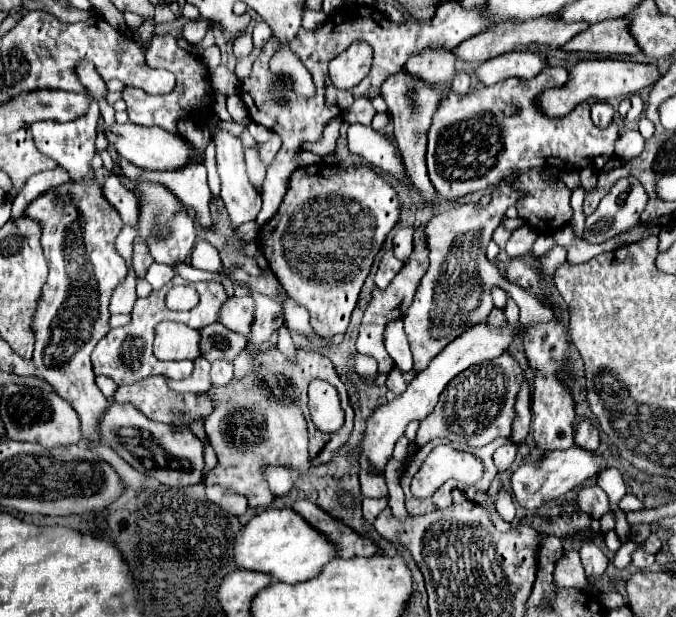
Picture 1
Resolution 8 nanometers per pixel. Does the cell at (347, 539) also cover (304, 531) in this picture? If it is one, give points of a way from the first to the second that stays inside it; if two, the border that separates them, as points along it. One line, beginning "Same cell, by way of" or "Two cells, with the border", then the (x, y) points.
Two cells, with the border (292, 507), (299, 515), (309, 520), (313, 527), (324, 532), (340, 548), (338, 558)

